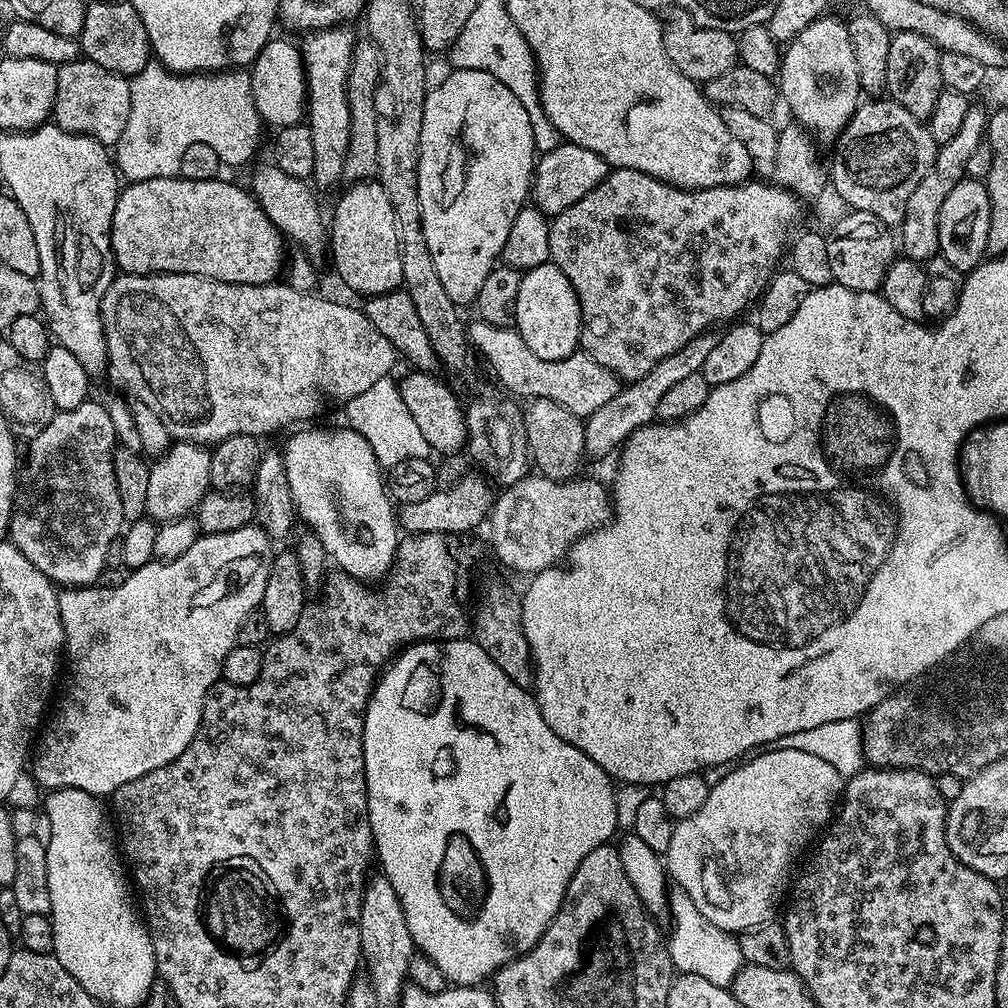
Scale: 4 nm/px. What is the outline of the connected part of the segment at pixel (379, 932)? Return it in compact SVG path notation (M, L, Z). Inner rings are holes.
M383 874L369 879L362 894L360 911L360 954L363 967L368 967L367 983L372 985L377 1005L395 1005L408 980L408 957L413 955L414 945L410 926L406 926L406 914L402 914L402 902L394 894L394 886Z

